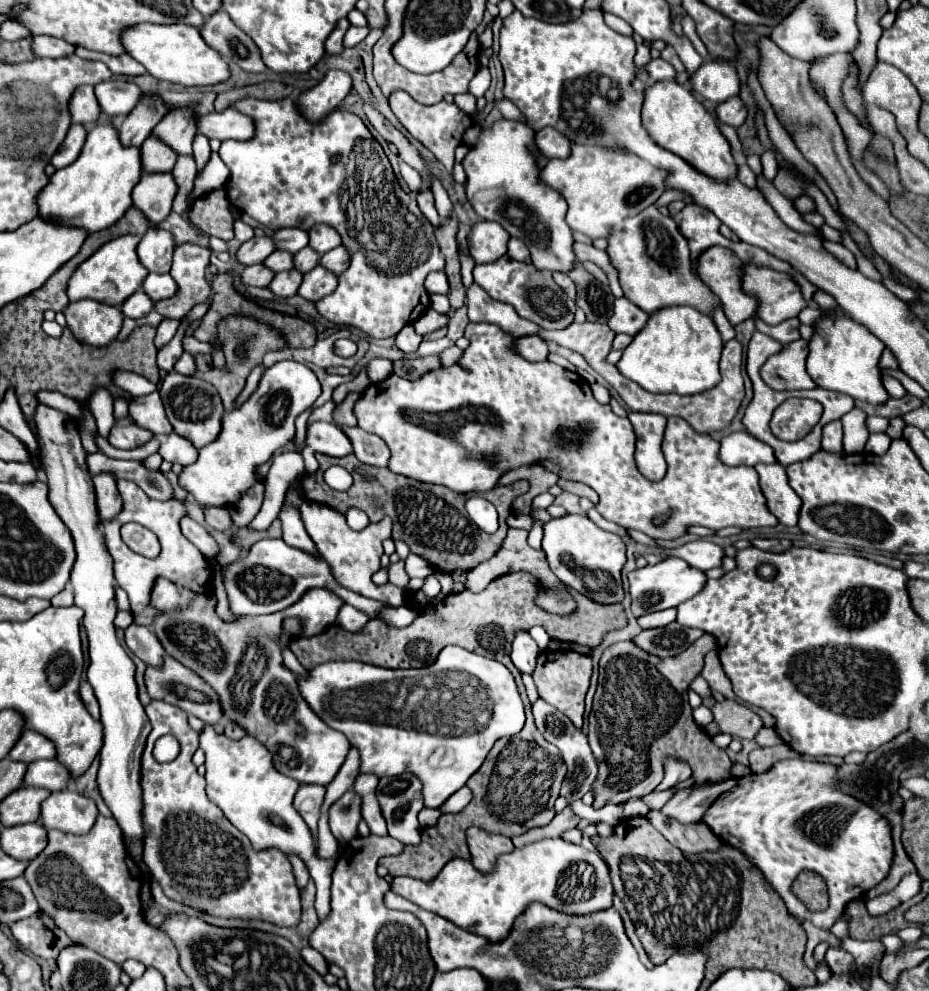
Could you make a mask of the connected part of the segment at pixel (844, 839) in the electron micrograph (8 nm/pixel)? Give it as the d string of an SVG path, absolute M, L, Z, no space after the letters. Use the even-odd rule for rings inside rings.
M801 758L789 763L779 761L765 773L751 773L747 777L731 777L723 783L715 785L693 785L689 789L679 791L661 811L667 817L677 819L679 823L705 823L711 831L725 843L741 849L755 865L763 871L765 879L771 887L783 897L787 909L797 919L807 919L819 929L831 929L835 919L843 913L845 905L853 899L859 899L871 887L885 879L891 865L891 825L877 811L867 805L859 805L857 799L839 793L833 789L833 767L831 764L807 761ZM803 871L815 871L827 881L829 891L829 907L825 911L811 911L803 905L803 901L791 891L793 881Z

